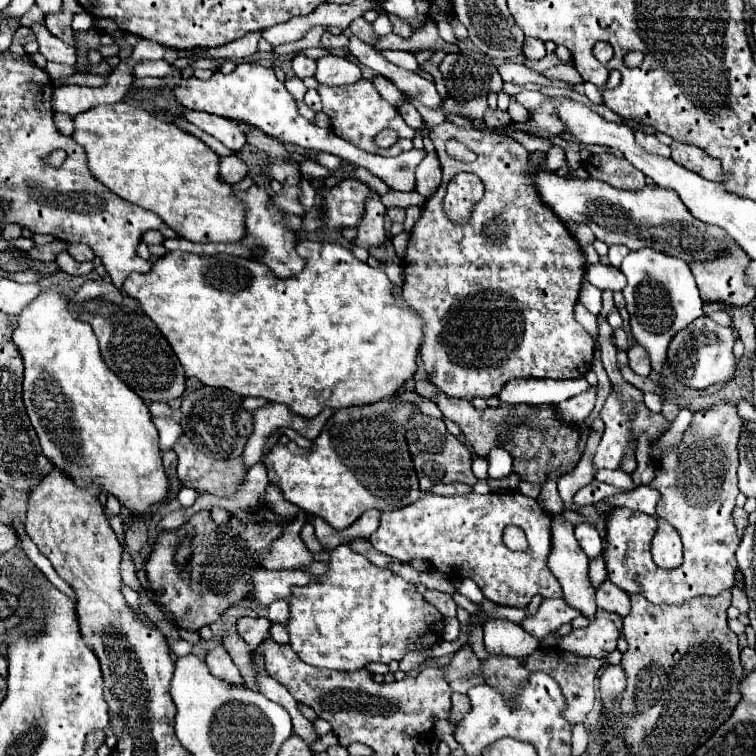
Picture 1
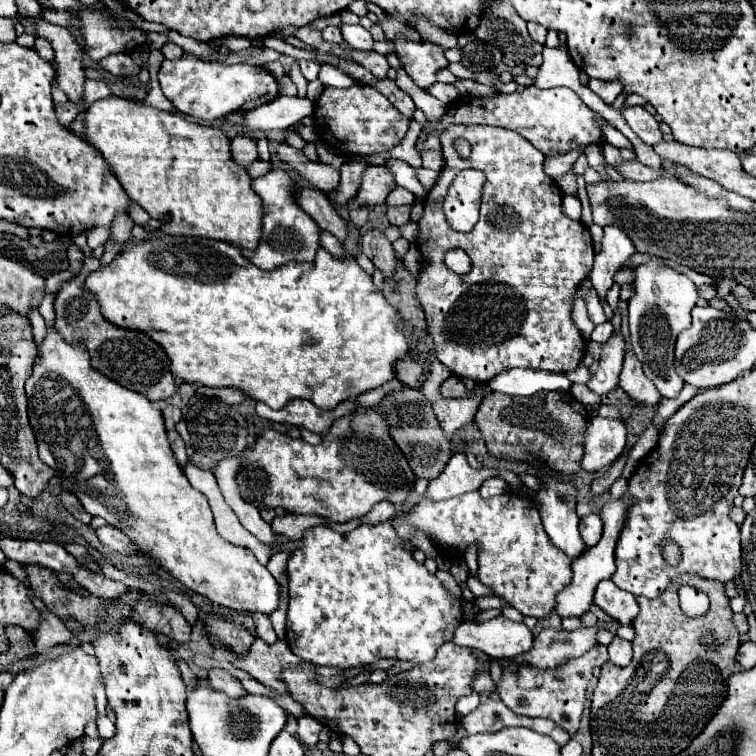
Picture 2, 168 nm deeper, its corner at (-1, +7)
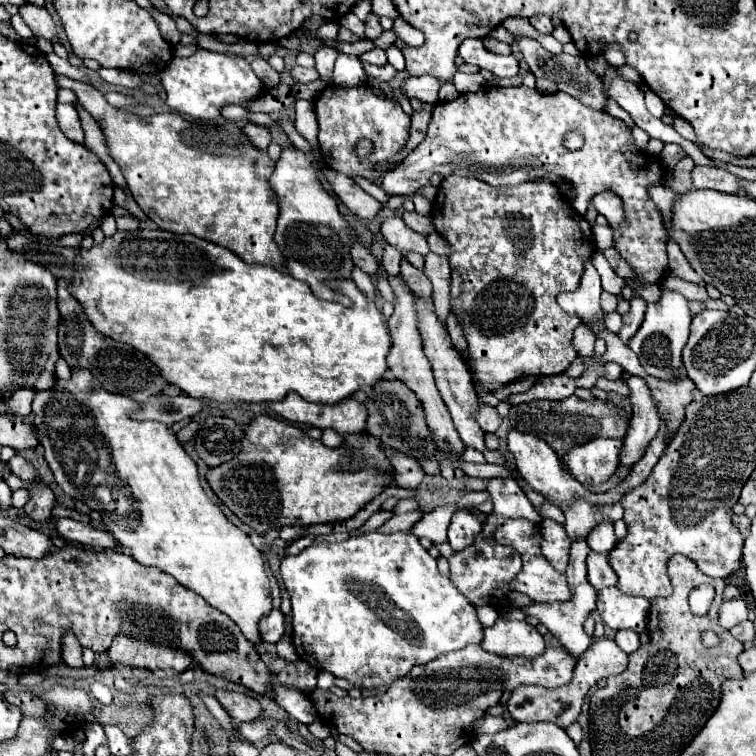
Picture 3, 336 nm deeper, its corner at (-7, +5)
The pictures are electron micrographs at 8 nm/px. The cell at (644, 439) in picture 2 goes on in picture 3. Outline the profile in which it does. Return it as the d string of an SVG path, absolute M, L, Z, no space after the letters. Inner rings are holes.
M604 520L590 530L588 546L594 552L606 552L606 550L612 550L616 546L616 536L614 536L614 528L612 528L610 520Z

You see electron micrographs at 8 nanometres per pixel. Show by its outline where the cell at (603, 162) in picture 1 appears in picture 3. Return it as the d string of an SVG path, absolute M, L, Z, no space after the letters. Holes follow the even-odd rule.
M694 166L690 172L694 188L714 188L720 192L738 192L736 176L714 166Z

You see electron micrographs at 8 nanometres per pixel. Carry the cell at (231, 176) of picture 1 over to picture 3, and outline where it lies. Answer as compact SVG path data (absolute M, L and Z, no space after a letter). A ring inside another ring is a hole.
M248 122L248 124L244 126L244 134L248 136L248 140L250 140L260 152L266 152L266 148L270 146L270 132L268 132L268 128L264 128L264 126L258 126L258 124Z

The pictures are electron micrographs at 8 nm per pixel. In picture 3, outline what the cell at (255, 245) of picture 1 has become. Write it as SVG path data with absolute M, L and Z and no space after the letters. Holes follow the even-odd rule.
M296 148L282 150L280 160L270 176L270 188L278 200L278 228L274 234L274 242L286 258L286 270L296 280L306 282L312 292L322 300L336 300L348 306L348 298L334 294L324 280L332 278L350 278L354 268L350 258L350 230L348 222L340 216L336 200L324 190L318 180L316 170L320 162L316 158L298 152Z

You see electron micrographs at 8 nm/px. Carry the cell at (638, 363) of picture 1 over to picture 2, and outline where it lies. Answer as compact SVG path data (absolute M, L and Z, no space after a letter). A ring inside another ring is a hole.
M626 352L624 358L624 368L620 372L620 382L618 386L640 406L656 406L658 400L662 398L654 386L654 382L650 382L644 372L642 366L638 364L638 358L634 356L634 352Z

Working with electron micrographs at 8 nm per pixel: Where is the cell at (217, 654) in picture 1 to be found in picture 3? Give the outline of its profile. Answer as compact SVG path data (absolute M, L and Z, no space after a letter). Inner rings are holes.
M218 688L216 698L224 706L224 710L230 714L230 718L236 722L250 722L258 718L262 712L260 702L244 692L232 692L232 690Z

